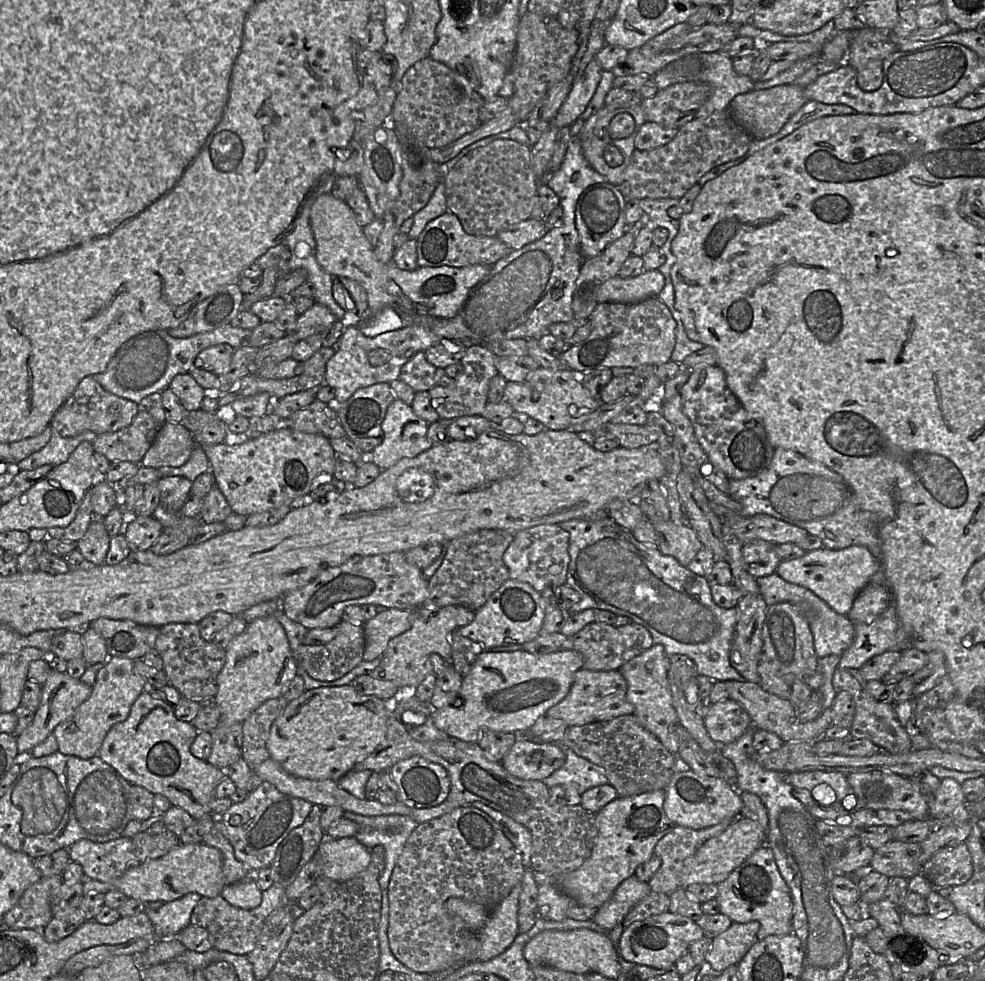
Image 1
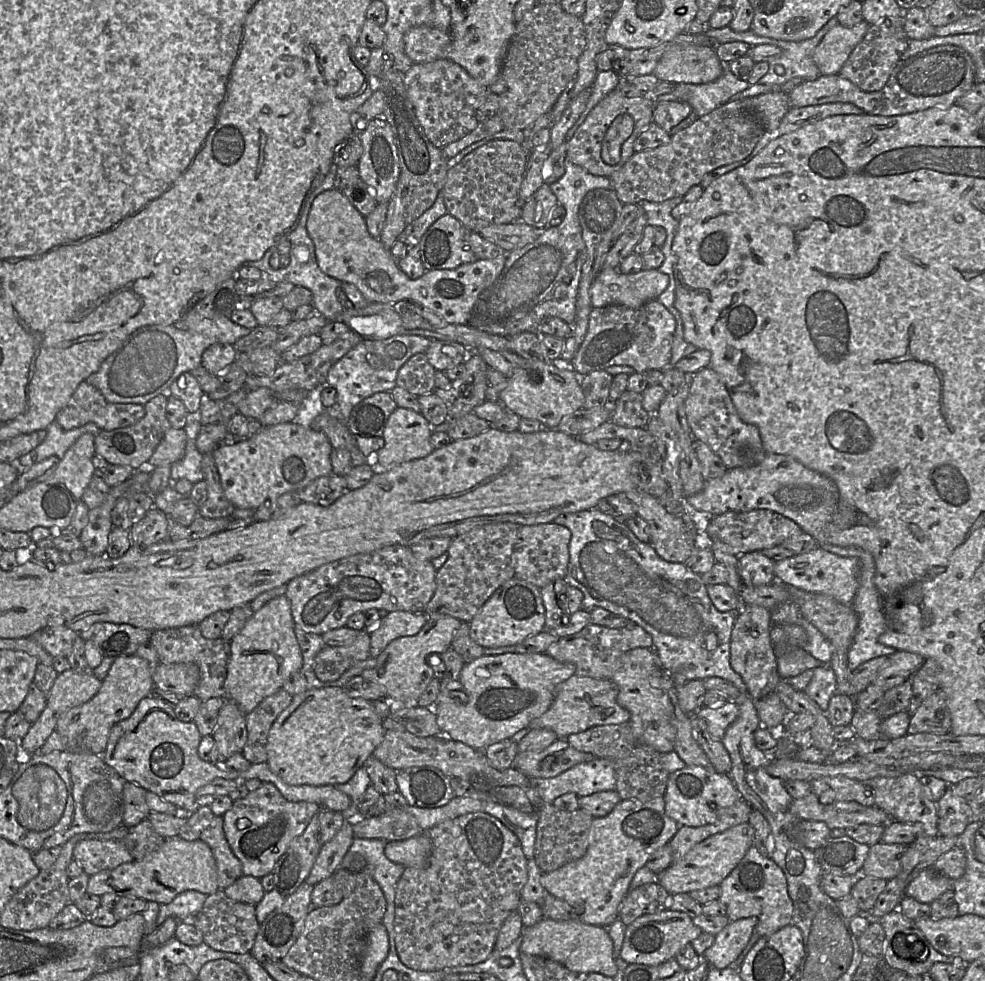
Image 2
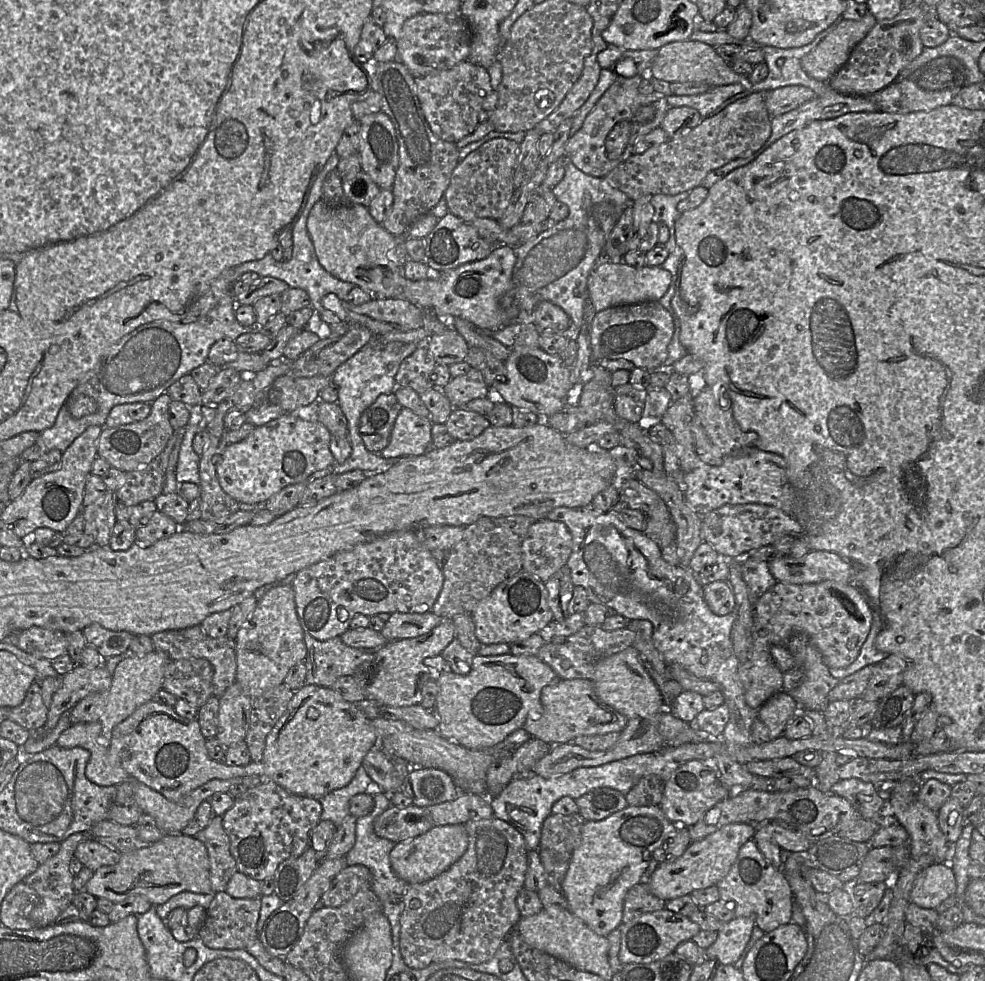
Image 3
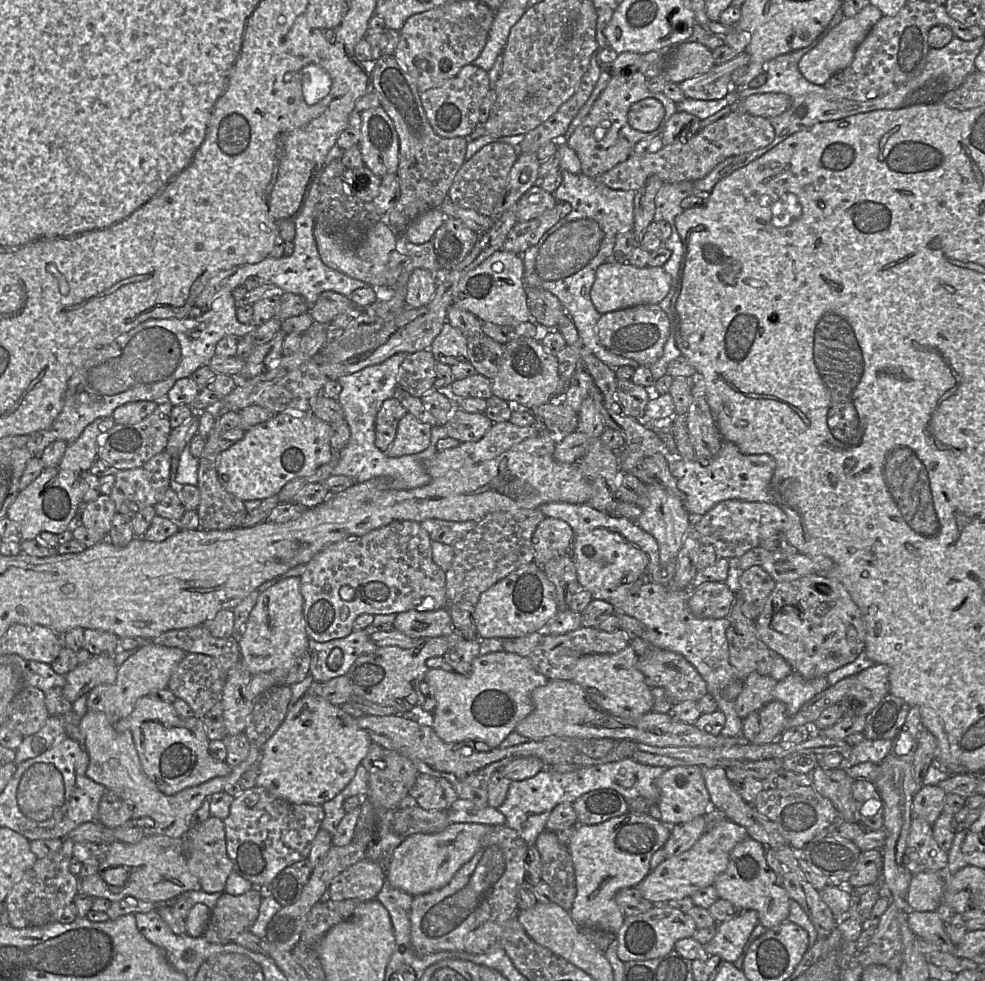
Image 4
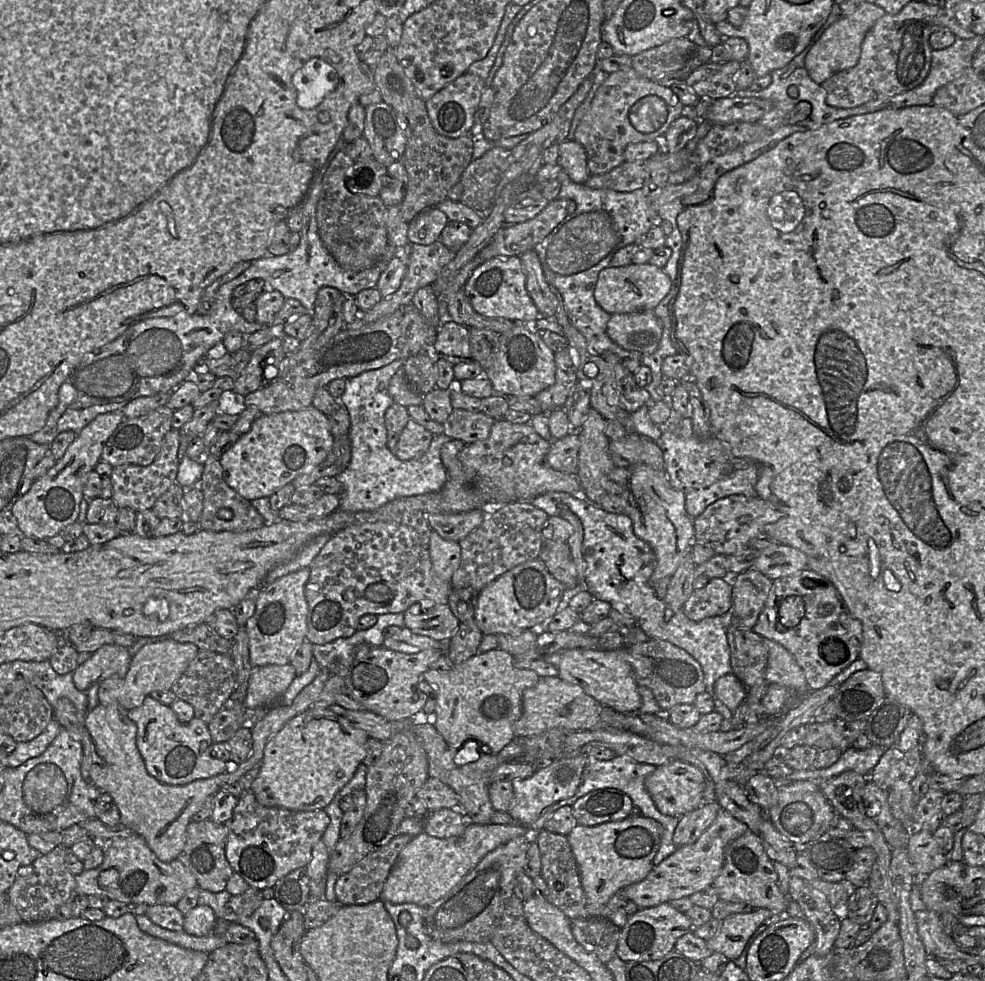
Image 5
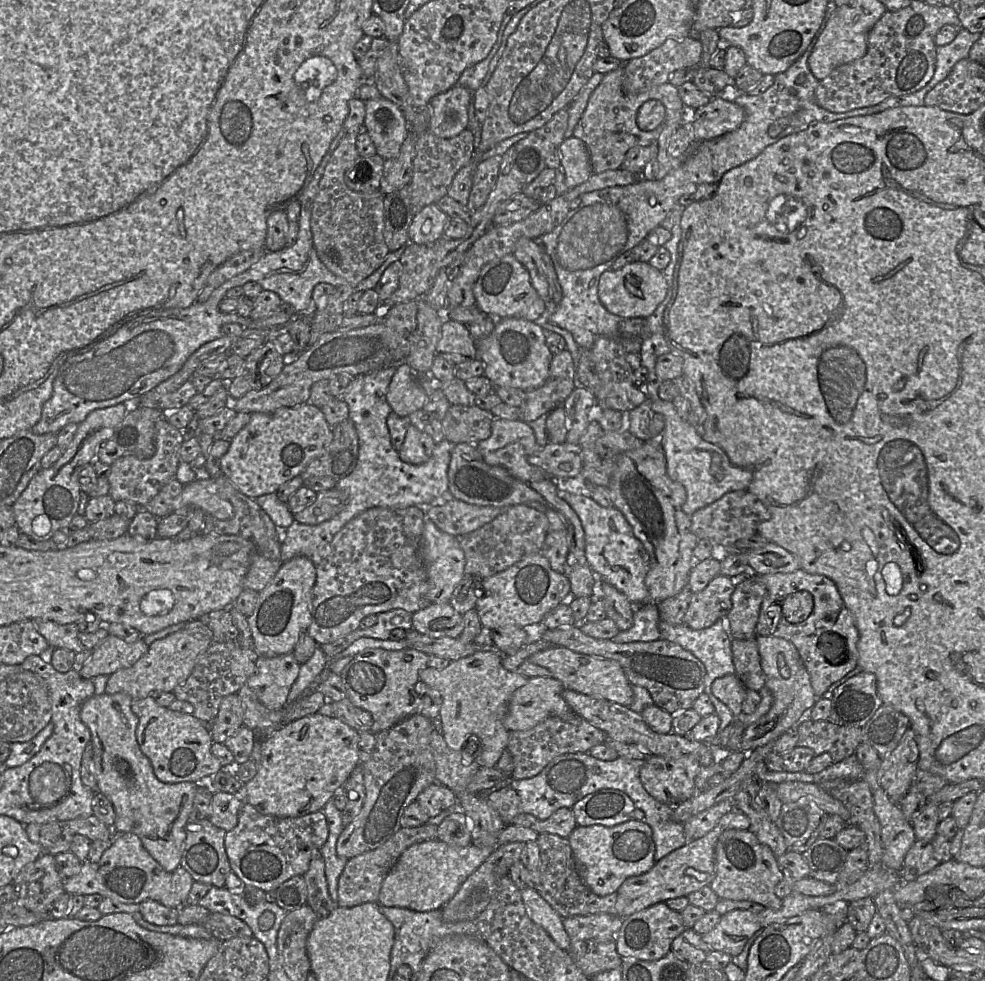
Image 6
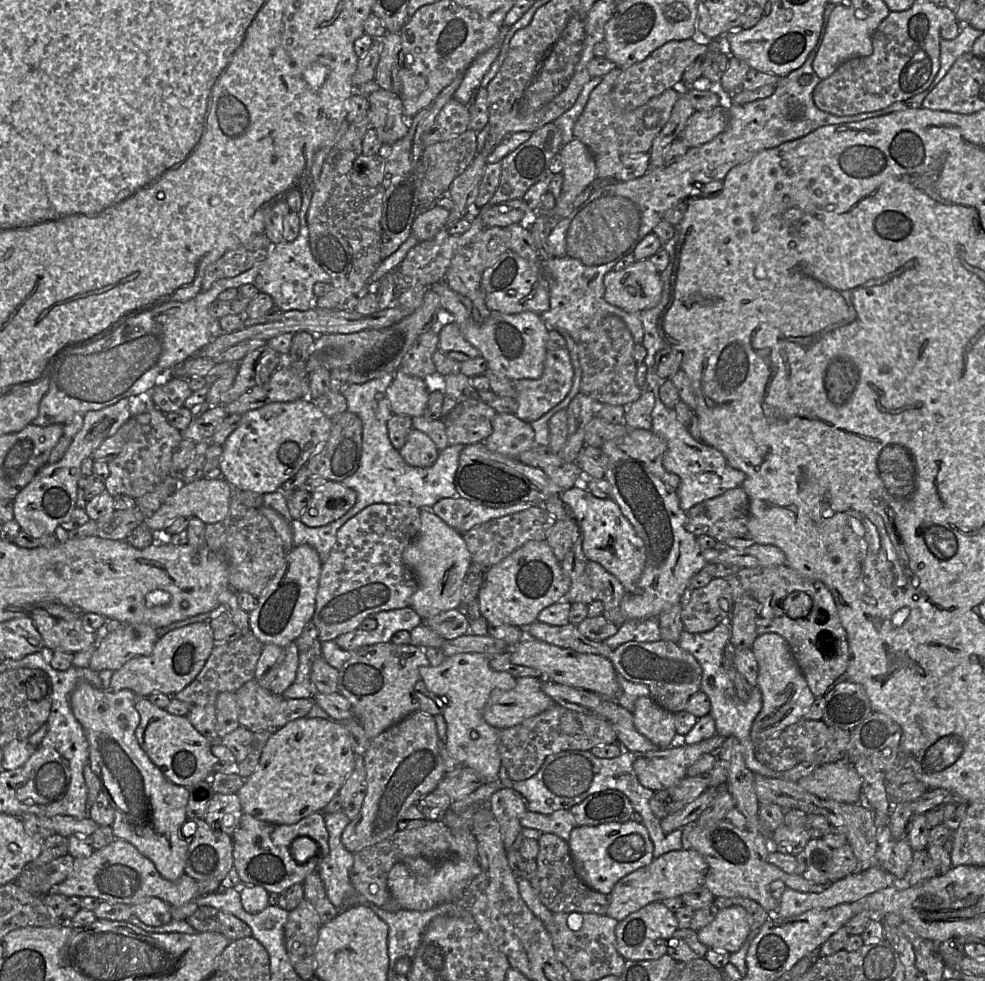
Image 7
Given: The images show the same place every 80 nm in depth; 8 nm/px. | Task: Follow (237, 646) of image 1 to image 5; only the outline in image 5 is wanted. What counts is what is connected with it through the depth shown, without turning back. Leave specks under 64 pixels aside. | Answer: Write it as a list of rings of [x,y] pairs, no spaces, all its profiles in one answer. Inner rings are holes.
[[[303,568],[275,580],[261,588],[254,614],[245,629],[249,638],[249,656],[252,667],[286,665],[306,639],[308,604],[304,594],[310,569]]]

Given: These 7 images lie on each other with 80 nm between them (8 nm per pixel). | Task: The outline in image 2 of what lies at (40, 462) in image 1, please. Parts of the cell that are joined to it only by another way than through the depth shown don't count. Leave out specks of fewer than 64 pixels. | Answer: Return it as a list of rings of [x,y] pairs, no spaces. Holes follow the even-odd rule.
[[[53,421],[46,431],[45,440],[35,449],[18,459],[17,465],[20,469],[28,469],[51,456],[61,459],[83,434],[90,433],[96,436],[101,430],[93,423],[72,430],[64,430],[56,421]]]

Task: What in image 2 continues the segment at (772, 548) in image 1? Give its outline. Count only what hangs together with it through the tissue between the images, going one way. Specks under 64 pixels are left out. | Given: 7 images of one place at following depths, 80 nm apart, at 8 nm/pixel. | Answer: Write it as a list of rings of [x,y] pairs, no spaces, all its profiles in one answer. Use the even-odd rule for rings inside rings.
[[[753,551],[738,556],[738,572],[742,583],[748,586],[763,586],[772,584],[775,561],[765,556],[761,551]]]

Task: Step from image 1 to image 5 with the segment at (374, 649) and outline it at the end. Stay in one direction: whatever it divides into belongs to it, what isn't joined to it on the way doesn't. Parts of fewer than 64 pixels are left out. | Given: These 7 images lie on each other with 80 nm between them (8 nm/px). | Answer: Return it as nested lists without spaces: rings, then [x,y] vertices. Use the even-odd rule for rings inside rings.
[[[448,603],[421,613],[409,608],[403,614],[404,627],[415,634],[428,636],[437,641],[448,641],[460,625],[460,621],[452,613]]]

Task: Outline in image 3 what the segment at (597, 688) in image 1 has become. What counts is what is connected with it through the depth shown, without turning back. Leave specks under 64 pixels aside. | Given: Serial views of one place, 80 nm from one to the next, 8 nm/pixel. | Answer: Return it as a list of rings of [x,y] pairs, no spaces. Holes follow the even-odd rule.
[[[590,679],[559,680],[557,683],[544,687],[540,699],[543,706],[542,714],[527,719],[522,728],[531,737],[540,739],[551,746],[571,743],[578,736],[621,733],[627,725],[625,716],[599,699],[594,683]]]

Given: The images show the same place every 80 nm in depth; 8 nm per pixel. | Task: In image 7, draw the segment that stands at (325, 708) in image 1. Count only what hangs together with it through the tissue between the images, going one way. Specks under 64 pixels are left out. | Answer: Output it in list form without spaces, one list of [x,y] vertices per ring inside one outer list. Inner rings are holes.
[[[309,717],[291,721],[271,735],[255,771],[237,791],[242,811],[261,821],[286,825],[295,824],[312,813],[322,812],[352,772],[355,757],[350,735],[340,722]]]

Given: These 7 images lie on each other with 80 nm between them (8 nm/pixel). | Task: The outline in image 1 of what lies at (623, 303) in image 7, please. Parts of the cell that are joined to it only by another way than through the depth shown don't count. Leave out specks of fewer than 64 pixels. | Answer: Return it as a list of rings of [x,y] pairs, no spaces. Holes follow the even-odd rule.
[[[658,269],[643,271],[639,276],[627,279],[615,276],[600,286],[597,302],[635,304],[649,297],[657,296],[664,284],[665,278]]]

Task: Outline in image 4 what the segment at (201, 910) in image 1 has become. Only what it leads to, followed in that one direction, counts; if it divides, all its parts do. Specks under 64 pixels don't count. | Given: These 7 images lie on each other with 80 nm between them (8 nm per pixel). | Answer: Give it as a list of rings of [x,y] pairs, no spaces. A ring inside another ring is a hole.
[[[258,887],[238,896],[223,892],[211,910],[203,937],[217,944],[235,942],[256,921],[261,901]]]

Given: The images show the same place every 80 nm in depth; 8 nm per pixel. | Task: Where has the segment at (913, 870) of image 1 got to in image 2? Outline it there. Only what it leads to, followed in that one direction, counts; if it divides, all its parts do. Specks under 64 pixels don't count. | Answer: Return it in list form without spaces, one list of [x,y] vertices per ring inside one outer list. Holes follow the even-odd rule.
[[[878,842],[870,846],[862,867],[862,874],[890,880],[901,872],[901,857],[908,845]]]

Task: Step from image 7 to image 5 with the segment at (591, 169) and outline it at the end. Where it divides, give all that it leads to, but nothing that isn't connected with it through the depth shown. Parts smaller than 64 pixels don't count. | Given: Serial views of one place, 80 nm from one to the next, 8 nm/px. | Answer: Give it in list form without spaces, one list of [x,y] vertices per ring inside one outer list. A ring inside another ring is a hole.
[[[566,139],[559,144],[558,164],[575,183],[584,184],[590,177],[586,151],[574,140]]]

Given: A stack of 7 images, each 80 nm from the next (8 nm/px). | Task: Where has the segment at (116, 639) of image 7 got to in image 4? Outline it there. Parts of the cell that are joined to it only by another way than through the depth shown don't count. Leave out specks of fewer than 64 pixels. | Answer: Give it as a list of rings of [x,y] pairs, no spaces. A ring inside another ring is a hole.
[[[93,655],[89,661],[78,664],[65,675],[66,684],[62,688],[64,697],[73,703],[97,685],[114,684],[117,671],[114,655]]]

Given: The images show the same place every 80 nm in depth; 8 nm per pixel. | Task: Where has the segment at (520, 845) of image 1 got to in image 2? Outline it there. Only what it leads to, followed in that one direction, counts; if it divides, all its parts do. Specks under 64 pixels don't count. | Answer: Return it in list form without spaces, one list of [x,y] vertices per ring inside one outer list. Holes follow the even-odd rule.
[[[484,801],[484,812],[499,819],[520,840],[522,850],[529,860],[534,856],[538,816],[494,801]]]

